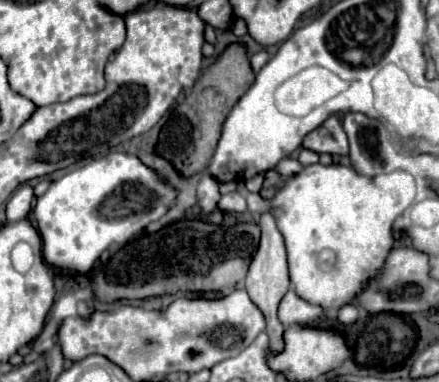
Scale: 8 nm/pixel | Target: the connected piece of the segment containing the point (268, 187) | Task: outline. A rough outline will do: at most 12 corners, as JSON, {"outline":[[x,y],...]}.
{"outline":[[273,168],[265,172],[261,198],[271,200],[283,186]]}

